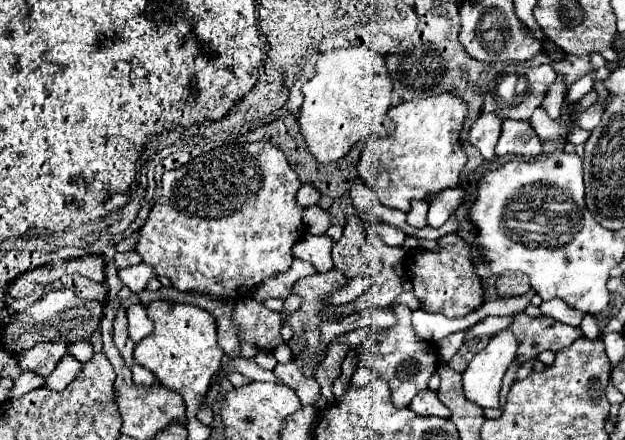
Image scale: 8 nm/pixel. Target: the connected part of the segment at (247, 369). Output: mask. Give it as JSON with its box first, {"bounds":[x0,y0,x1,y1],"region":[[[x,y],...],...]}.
{"bounds":[220,358,276,381],"region":[[[242,358],[230,360],[228,362],[228,368],[220,370],[220,376],[223,376],[229,370],[238,371],[246,377],[250,377],[252,381],[276,381],[276,377],[272,375],[272,371],[264,371],[264,369],[260,369],[260,367],[251,360]]]}

